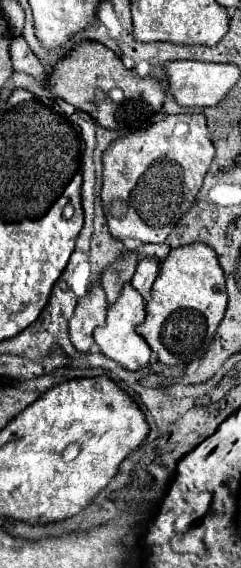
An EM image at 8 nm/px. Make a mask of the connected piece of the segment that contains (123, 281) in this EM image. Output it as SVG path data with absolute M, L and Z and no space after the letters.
M128 254L128 256L122 256L114 268L108 270L108 274L104 274L104 280L102 280L102 288L106 292L106 300L108 300L108 306L112 306L118 296L120 296L120 290L132 280L134 276L134 268L136 268L136 254Z

